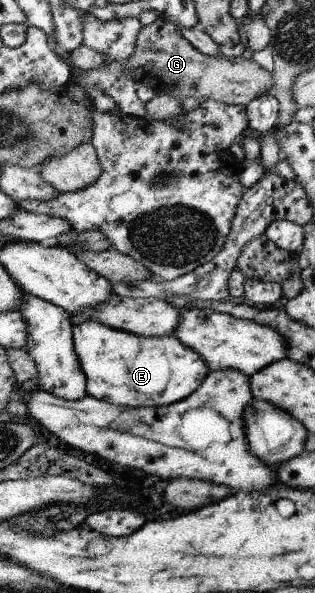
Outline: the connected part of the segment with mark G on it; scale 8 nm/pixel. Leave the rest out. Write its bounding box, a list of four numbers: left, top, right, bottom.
[127,17,273,107]

